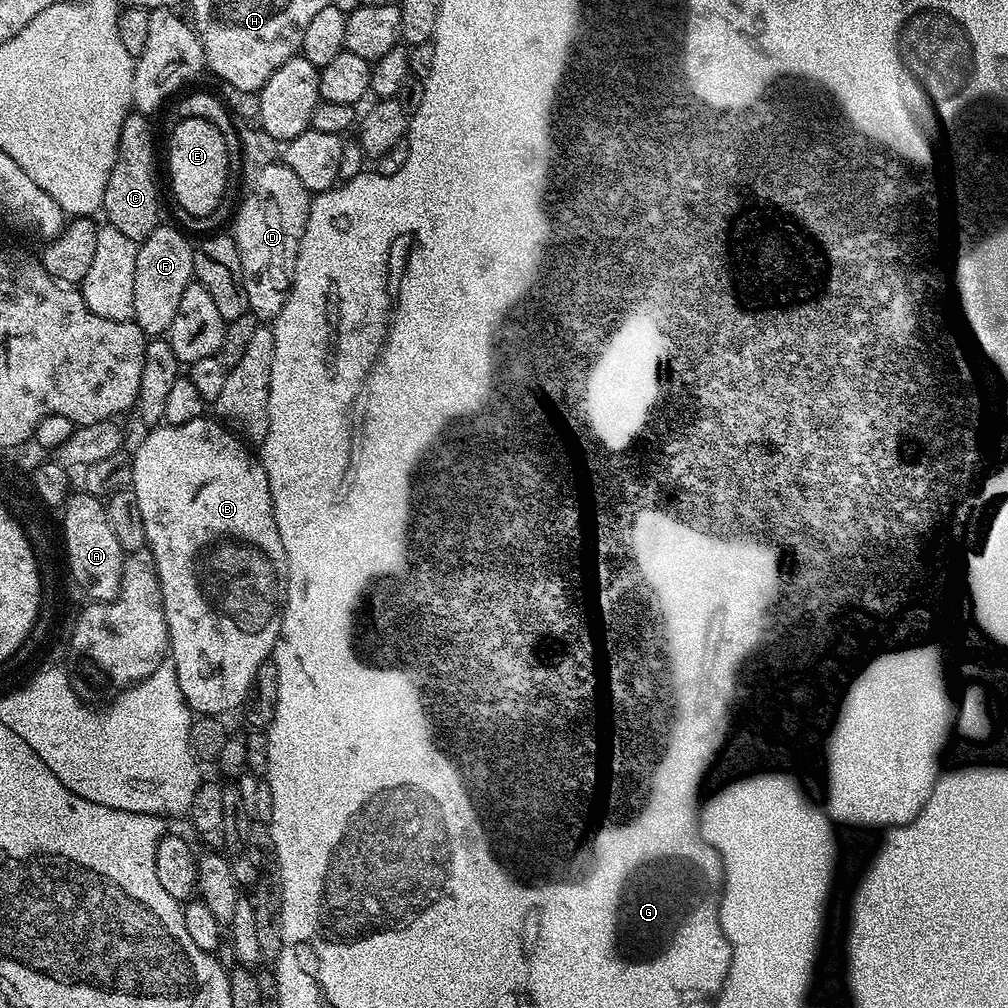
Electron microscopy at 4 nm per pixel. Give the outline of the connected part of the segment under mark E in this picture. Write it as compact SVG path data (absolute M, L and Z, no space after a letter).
M185 116L175 122L168 140L168 180L172 183L172 196L186 215L208 216L223 202L228 188L226 142L218 134L218 126L206 122L206 118Z

